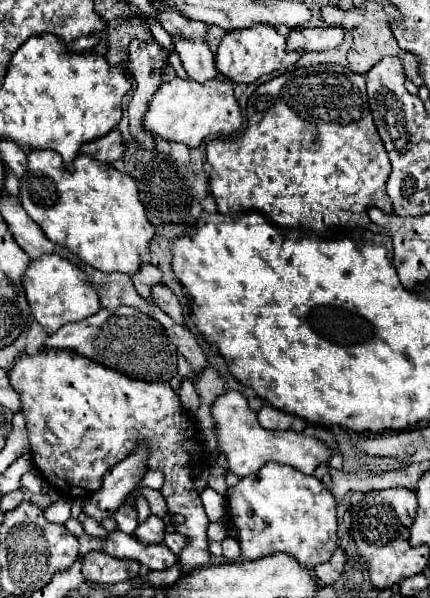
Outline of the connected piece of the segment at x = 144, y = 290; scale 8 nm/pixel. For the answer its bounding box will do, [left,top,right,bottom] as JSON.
[131,264,163,304]

